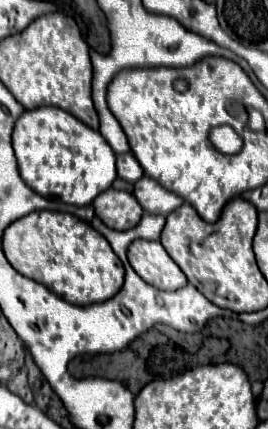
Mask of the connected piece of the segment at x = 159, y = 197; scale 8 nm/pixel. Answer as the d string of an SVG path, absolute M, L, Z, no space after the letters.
M143 176L139 182L135 182L135 198L139 200L139 204L143 206L145 212L151 214L161 214L167 216L171 214L177 206L183 204L183 198L173 194L171 190L163 188L161 184L157 184L153 178Z

